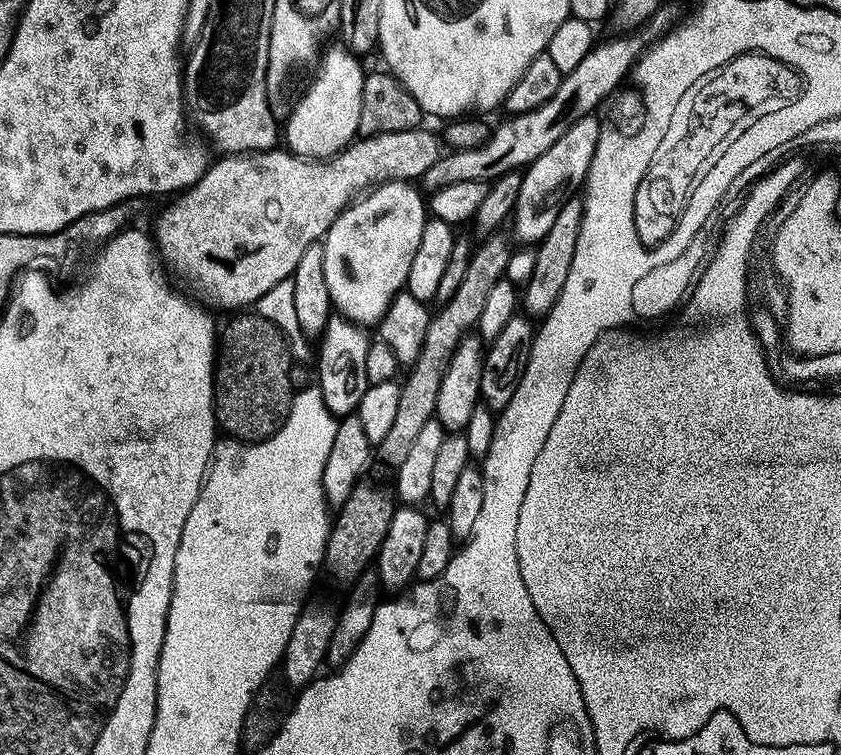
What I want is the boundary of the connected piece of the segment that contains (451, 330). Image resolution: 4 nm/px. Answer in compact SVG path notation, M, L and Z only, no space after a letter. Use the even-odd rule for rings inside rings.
M458 284L456 293L452 296L452 301L433 315L428 321L428 333L424 339L419 356L411 365L412 373L408 376L408 381L403 381L400 394L400 413L396 419L396 425L390 430L390 434L385 440L379 441L378 456L381 456L386 463L391 466L398 466L406 462L406 454L410 454L410 446L414 438L418 438L418 430L435 413L438 402L438 390L442 386L444 371L448 369L448 362L452 359L453 349L460 343L465 335L464 327L468 320L479 321L482 314L482 306L486 306L484 292L476 292L472 284Z

